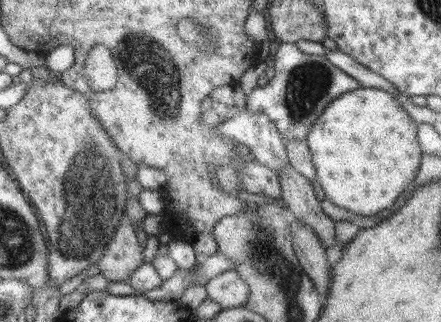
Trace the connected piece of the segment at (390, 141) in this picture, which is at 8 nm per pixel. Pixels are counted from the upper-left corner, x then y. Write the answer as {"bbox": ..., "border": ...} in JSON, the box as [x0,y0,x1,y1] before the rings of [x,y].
{"bbox":[305,87,423,217],"border":[[[360,87],[331,101],[305,139],[325,197],[334,205],[364,217],[391,209],[404,189],[416,179],[420,169],[423,152],[417,139],[417,126],[399,99],[381,89]]]}

